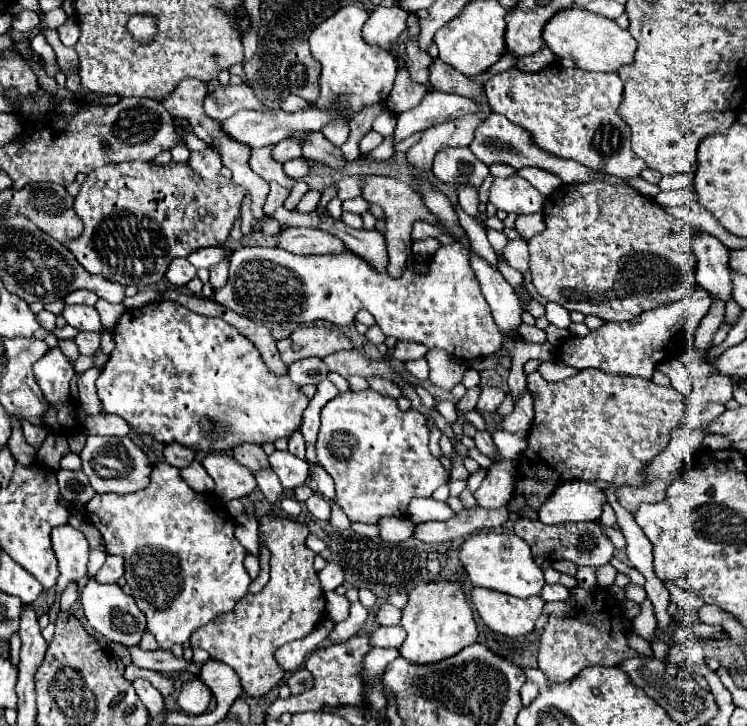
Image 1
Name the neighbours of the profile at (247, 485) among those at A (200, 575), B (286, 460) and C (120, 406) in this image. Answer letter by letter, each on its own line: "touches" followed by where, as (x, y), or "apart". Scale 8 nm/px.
A: touches (218, 497)
B: apart
C: touches (220, 451)

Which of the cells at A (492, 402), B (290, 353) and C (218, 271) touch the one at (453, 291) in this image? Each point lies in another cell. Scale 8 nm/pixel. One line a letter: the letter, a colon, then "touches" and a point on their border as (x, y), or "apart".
A: apart
B: touches (305, 324)
C: touches (227, 277)

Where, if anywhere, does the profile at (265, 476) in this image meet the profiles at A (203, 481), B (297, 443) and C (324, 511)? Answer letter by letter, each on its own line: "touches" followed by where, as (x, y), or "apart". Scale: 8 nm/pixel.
A: apart
B: apart
C: apart

